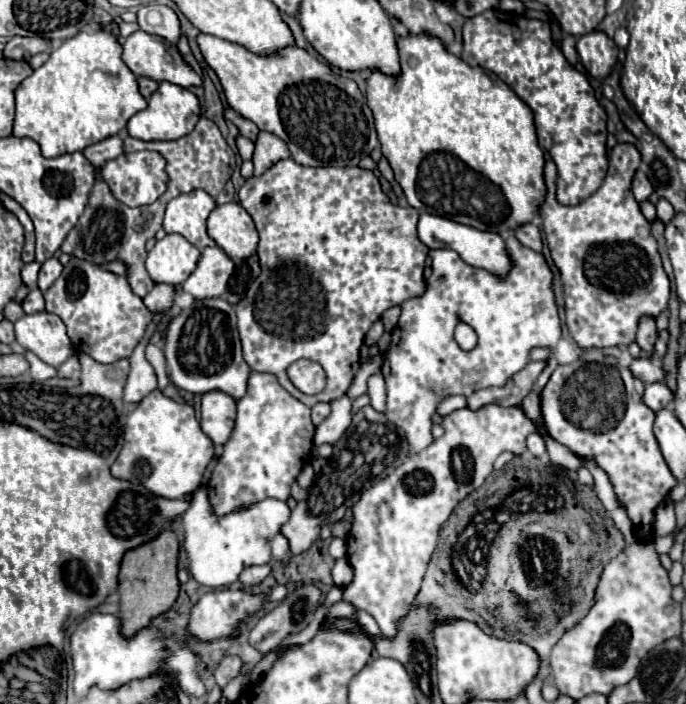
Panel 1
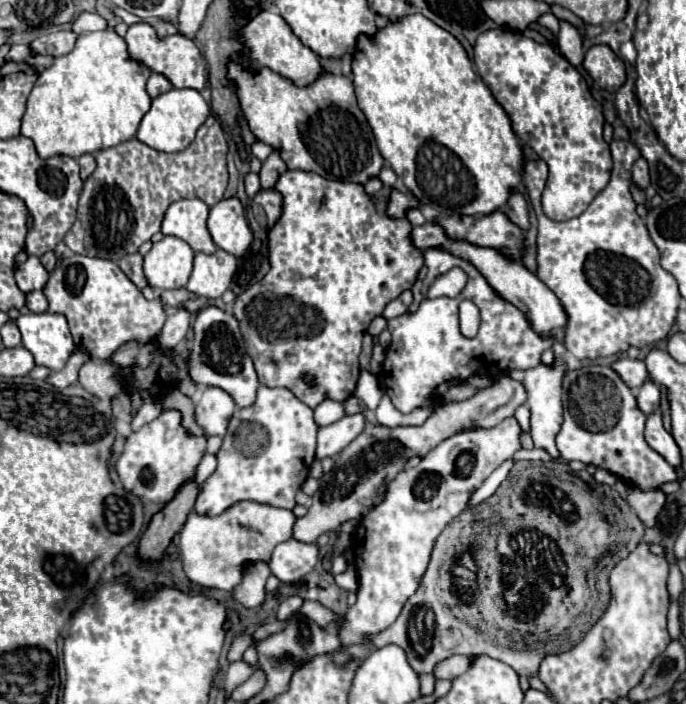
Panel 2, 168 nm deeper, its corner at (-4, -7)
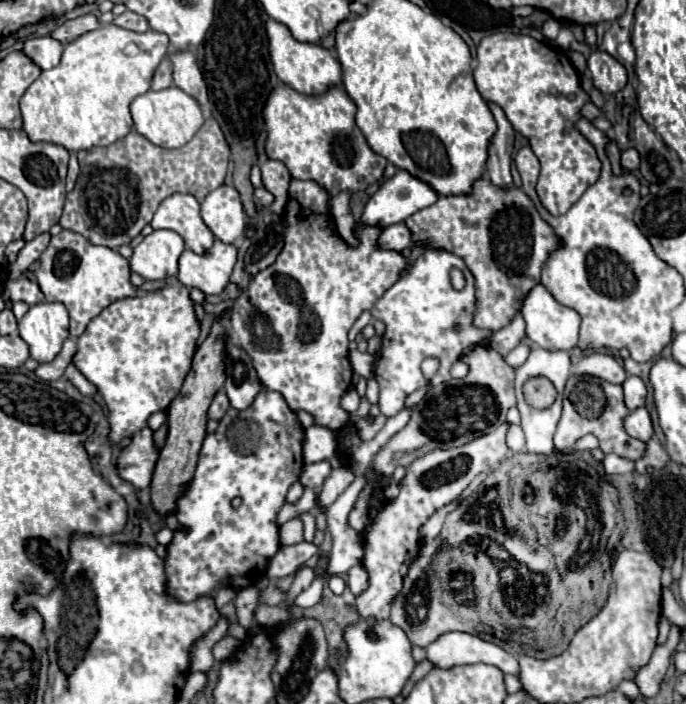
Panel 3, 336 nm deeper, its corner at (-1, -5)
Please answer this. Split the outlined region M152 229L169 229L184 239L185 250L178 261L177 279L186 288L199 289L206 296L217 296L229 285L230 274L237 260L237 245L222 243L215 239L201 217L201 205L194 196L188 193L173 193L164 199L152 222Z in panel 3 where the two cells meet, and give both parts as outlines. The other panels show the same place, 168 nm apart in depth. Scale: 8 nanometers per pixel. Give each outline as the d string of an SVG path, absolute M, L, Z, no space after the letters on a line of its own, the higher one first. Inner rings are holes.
M173 193L164 199L152 222L152 229L169 229L184 239L185 248L204 254L214 243L215 237L201 217L201 205L188 193Z
M214 240L204 254L185 248L178 261L177 279L186 288L199 289L206 296L217 296L229 285L237 260L237 245Z

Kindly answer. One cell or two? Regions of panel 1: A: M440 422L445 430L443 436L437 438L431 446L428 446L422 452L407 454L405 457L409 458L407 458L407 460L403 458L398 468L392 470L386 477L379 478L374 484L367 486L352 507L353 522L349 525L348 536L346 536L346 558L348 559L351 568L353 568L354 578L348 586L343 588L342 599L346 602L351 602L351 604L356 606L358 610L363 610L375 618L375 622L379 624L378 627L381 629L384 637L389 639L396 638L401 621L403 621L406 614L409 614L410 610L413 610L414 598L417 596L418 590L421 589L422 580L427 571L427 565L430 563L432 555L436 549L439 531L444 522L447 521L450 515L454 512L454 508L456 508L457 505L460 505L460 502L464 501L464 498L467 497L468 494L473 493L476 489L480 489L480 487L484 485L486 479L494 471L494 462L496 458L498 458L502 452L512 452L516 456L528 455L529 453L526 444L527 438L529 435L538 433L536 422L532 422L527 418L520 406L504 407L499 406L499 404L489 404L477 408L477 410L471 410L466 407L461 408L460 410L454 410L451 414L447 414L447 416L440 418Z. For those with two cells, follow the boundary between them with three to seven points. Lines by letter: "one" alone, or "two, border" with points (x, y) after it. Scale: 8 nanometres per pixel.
A: one

